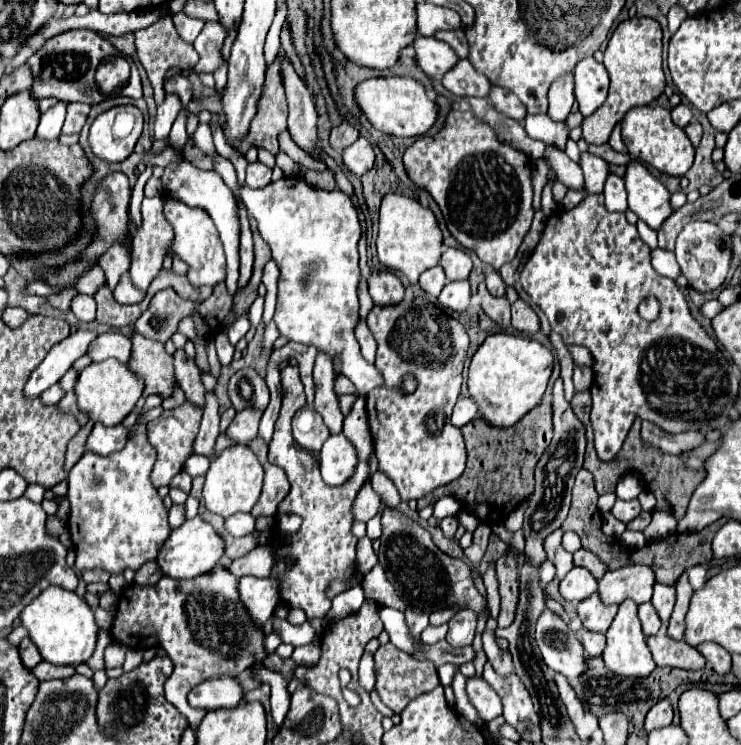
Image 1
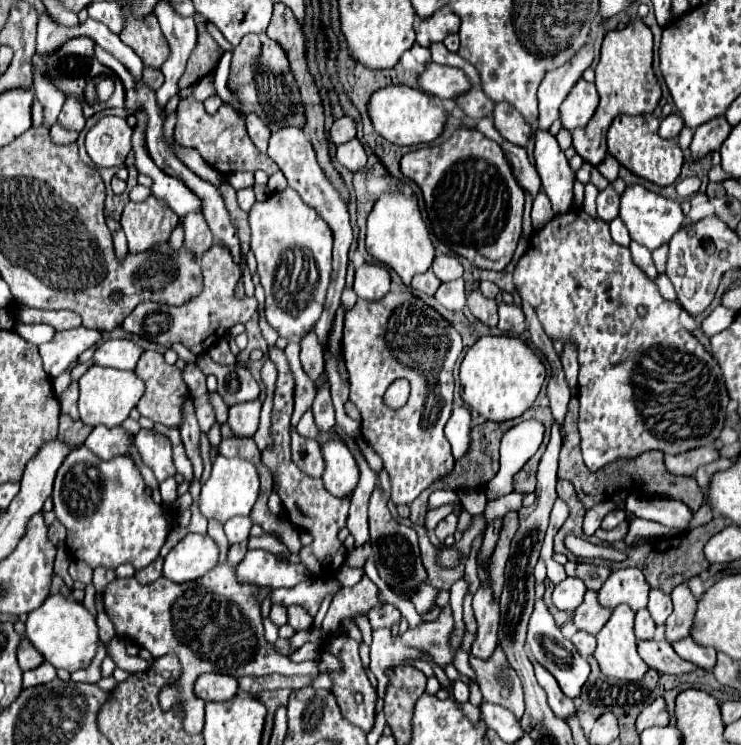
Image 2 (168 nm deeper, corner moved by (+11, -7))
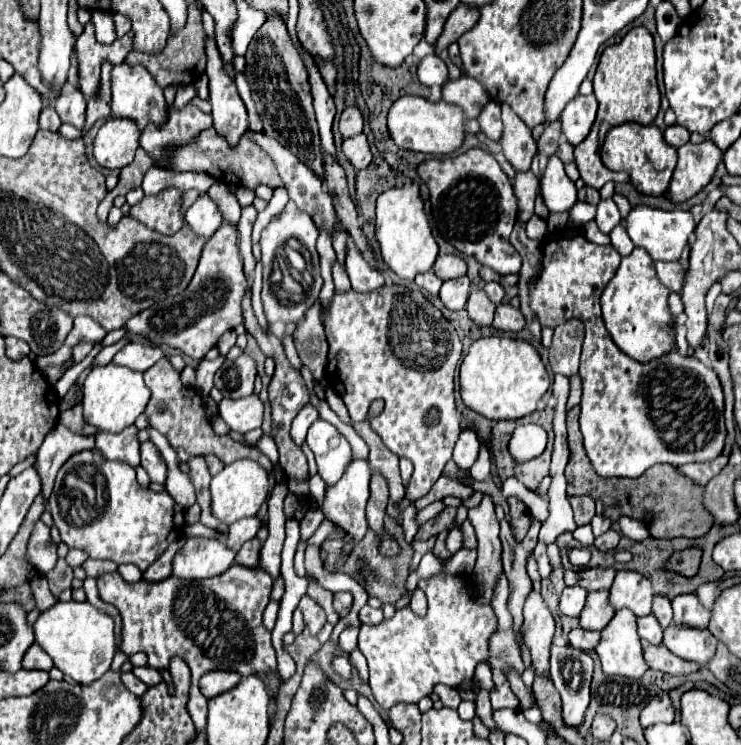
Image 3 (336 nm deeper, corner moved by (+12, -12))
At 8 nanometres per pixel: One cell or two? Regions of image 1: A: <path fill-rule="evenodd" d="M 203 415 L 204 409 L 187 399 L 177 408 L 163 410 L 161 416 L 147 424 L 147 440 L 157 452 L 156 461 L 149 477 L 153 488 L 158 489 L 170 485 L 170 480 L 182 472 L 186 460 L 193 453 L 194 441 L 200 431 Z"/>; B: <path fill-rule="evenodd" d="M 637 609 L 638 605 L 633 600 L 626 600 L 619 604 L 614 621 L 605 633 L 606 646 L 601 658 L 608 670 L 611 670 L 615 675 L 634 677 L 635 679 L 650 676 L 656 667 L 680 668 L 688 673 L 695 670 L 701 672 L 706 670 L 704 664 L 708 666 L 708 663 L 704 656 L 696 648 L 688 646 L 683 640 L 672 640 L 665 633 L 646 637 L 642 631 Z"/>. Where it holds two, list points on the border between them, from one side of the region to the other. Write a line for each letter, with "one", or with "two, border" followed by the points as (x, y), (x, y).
A: one
B: two, border (647, 637), (647, 647), (657, 666)

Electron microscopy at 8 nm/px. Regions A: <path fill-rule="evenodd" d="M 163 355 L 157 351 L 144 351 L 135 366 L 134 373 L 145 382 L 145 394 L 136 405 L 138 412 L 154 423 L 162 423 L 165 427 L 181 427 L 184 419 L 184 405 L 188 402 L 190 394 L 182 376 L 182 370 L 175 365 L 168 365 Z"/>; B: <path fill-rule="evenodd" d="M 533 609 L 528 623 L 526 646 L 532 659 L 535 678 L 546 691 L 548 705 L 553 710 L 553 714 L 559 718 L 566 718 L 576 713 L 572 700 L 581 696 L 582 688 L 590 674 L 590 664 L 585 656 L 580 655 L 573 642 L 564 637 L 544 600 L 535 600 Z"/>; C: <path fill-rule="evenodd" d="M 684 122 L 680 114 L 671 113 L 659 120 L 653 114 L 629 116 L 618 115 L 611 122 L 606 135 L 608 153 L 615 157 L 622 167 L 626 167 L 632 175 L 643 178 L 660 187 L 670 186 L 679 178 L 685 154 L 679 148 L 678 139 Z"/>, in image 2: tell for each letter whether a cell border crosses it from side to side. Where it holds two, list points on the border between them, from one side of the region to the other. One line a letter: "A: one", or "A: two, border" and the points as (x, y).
A: one
B: two, border (532, 659), (542, 664), (552, 674), (560, 690), (572, 699)
C: two, border (660, 120), (657, 132), (663, 138), (675, 140)

